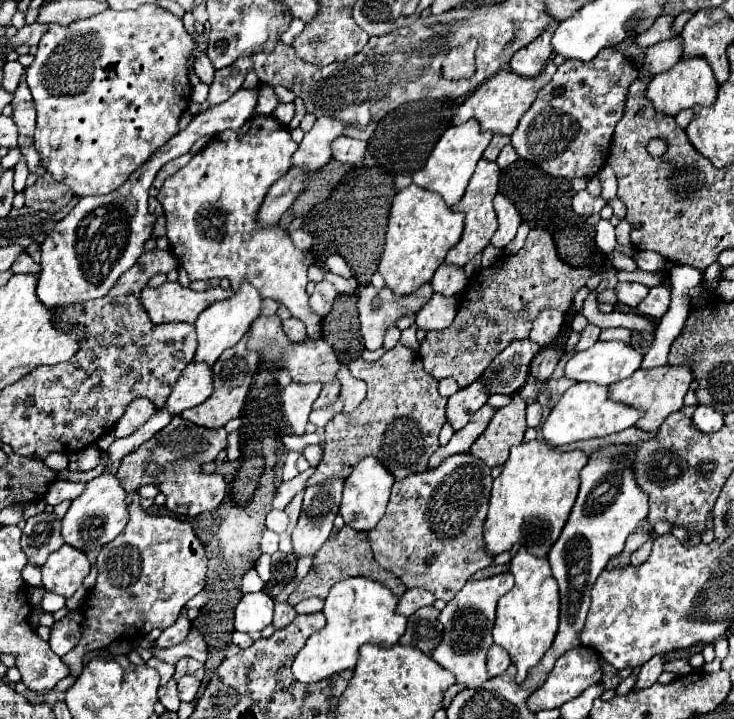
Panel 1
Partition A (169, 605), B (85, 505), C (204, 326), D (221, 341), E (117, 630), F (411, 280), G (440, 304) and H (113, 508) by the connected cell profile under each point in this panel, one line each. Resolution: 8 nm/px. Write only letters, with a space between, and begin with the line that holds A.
A E
B H
C D
F
G

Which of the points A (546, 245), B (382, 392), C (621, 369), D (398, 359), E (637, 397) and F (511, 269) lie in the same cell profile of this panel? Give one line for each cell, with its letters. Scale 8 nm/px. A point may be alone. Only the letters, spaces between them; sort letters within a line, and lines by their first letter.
A F
B D
C
E

